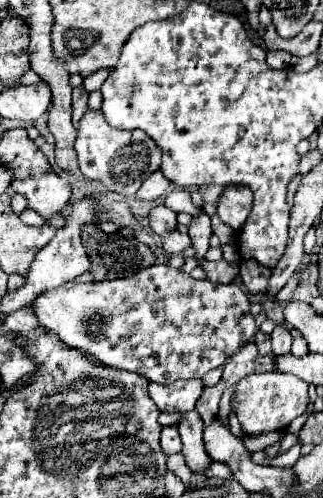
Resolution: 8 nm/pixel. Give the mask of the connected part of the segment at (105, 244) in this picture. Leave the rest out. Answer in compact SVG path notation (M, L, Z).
M85 226L83 228L83 246L89 254L89 260L91 260L91 274L93 274L93 280L113 280L113 278L125 278L125 276L133 276L137 274L139 270L147 268L147 266L153 266L155 264L155 258L153 258L153 252L137 242L133 236L123 236L121 232L113 232L113 234L107 234L103 230L99 230L97 226Z

